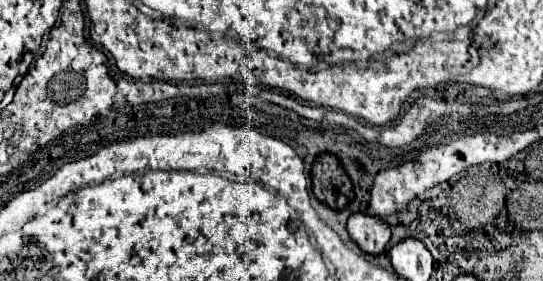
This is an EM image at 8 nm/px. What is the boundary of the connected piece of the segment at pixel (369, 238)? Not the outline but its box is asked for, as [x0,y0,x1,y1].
[347,213,391,255]

